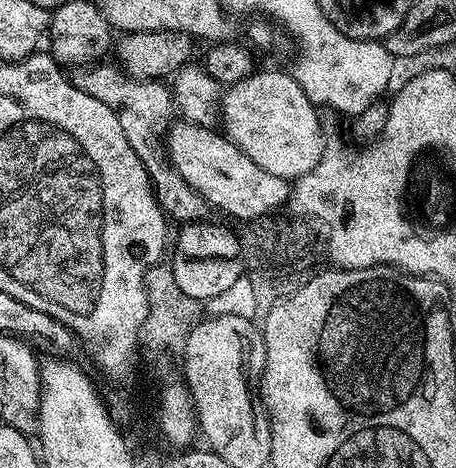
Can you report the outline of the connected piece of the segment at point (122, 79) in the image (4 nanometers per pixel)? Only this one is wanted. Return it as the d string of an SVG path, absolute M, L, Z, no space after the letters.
M108 59L77 64L73 68L76 70L71 70L70 73L72 85L78 87L78 91L86 91L86 95L94 99L102 99L102 103L106 103L106 107L110 107L118 115L118 123L122 123L122 132L130 142L130 147L134 147L134 155L138 155L138 159L142 159L142 167L146 167L152 184L152 194L160 204L165 218L172 220L173 217L179 223L199 222L203 218L200 216L209 212L210 206L184 182L182 175L172 165L169 146L166 144L166 138L174 125L174 98L171 88L160 79L140 81L121 69L119 64L106 60Z

